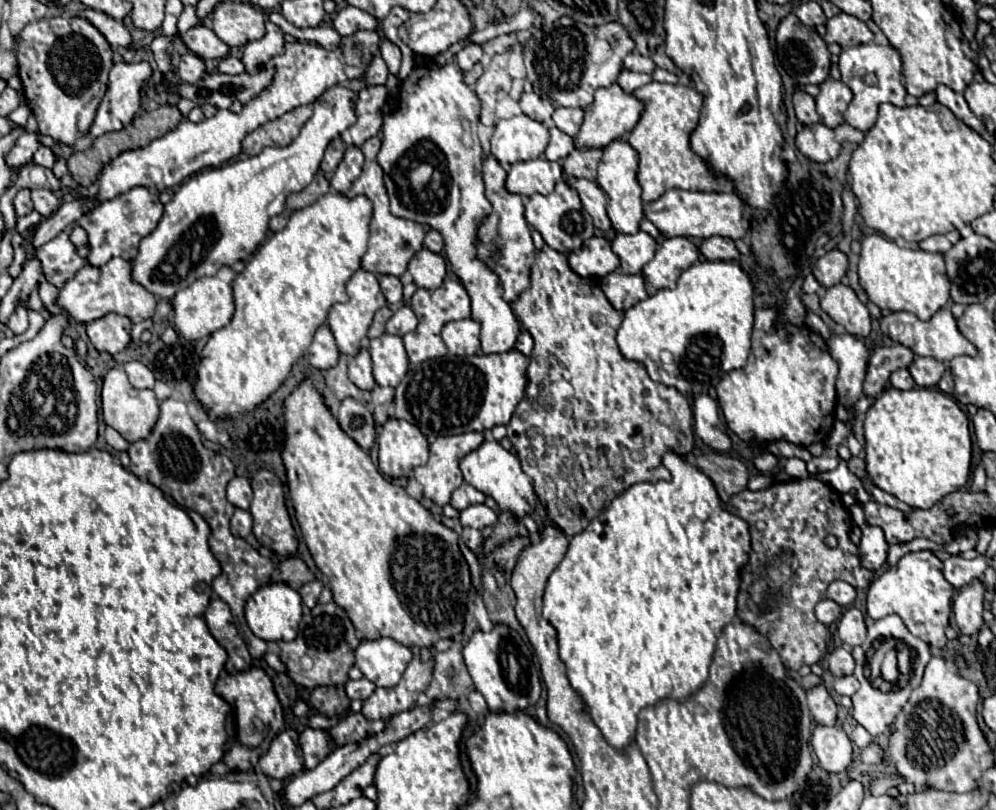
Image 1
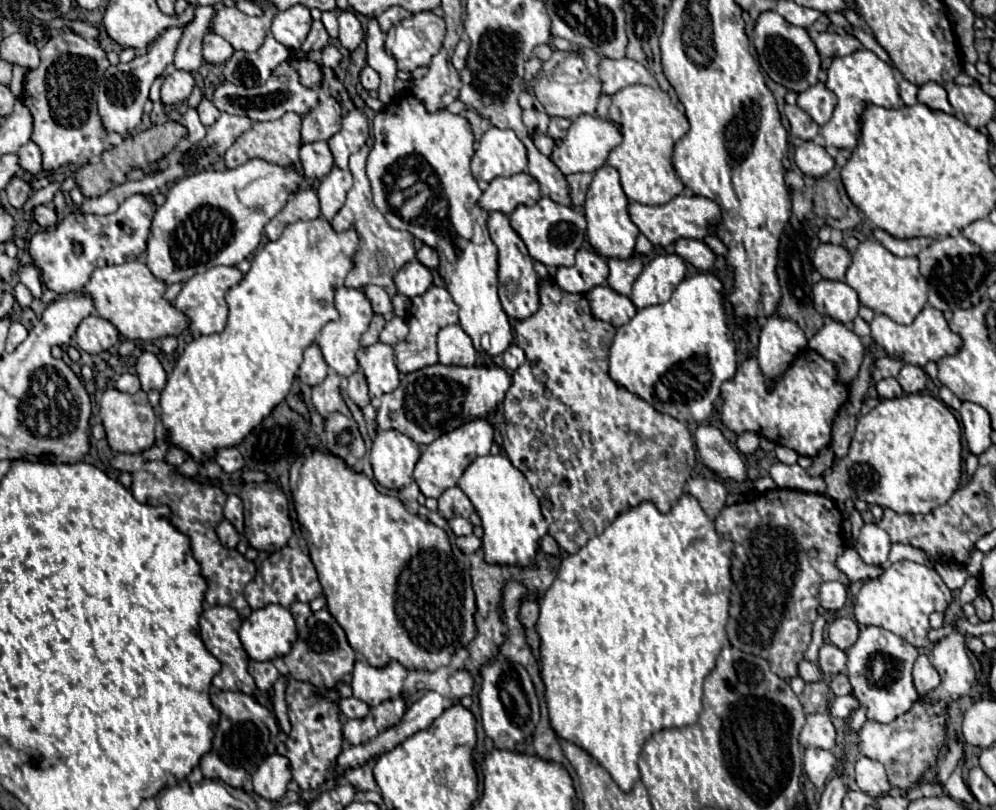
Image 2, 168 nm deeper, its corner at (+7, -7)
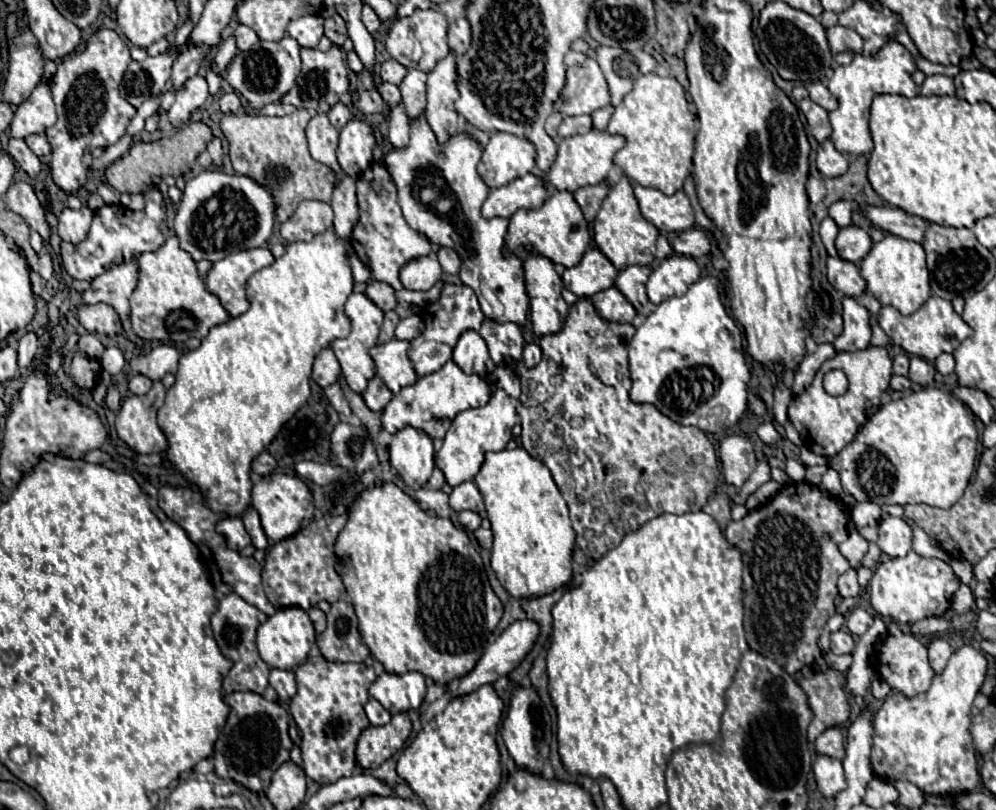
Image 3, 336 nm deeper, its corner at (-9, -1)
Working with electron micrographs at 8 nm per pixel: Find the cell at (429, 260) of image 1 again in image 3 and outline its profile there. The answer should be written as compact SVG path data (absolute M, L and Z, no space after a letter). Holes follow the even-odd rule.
M420 257L406 263L400 271L400 281L404 289L428 291L442 277L442 267L434 257Z

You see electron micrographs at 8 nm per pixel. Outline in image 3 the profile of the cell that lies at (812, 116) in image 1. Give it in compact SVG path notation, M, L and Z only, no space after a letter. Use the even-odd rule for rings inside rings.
M802 99L802 101L798 103L798 107L800 107L800 111L806 115L810 133L816 137L816 141L828 139L830 133L832 133L832 127L830 127L830 121L828 121L828 111L822 109L820 105L816 105L816 103L810 101L810 99Z

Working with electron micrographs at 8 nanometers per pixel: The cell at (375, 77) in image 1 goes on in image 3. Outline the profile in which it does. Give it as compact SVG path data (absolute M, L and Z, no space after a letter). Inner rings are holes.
M388 59L380 65L382 81L394 83L394 85L400 85L400 81L406 77L406 73L408 73L408 69L404 65L400 65L398 61L394 61L394 59Z

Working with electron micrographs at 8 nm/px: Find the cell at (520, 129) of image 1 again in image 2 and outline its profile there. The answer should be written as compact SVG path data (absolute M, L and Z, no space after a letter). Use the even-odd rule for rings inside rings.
M488 129L478 141L472 173L480 181L492 181L494 177L510 177L526 171L528 153L524 143L512 129Z

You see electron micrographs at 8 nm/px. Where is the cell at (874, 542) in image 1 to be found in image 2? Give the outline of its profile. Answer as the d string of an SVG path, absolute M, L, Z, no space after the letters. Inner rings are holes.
M866 523L860 529L856 551L868 565L884 565L890 551L890 537L886 531L876 527L874 523Z

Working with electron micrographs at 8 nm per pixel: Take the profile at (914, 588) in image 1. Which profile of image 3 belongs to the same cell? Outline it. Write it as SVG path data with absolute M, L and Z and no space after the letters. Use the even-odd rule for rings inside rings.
M908 551L906 557L892 557L880 561L870 579L870 601L880 617L890 617L902 625L932 615L942 615L950 609L952 595L960 587L952 567L942 559L926 559L916 551Z

